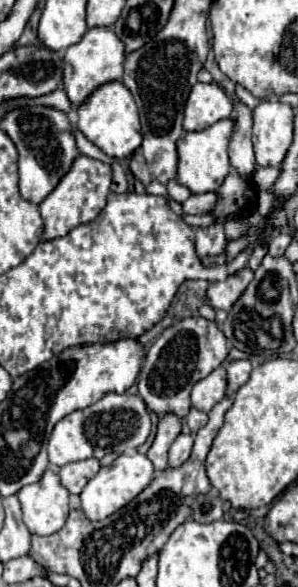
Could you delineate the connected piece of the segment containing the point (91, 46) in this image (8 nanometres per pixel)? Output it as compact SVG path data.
M93 28L87 30L79 44L69 46L63 56L63 88L67 92L69 102L73 108L79 108L85 104L85 100L103 84L121 80L123 76L123 42L115 38L111 28Z

